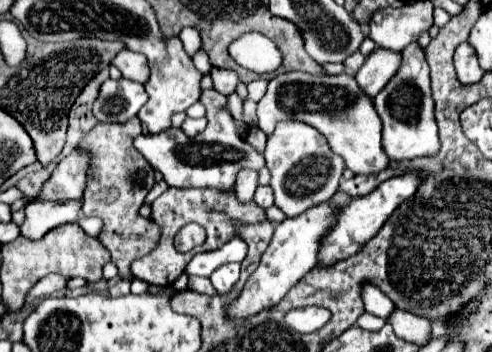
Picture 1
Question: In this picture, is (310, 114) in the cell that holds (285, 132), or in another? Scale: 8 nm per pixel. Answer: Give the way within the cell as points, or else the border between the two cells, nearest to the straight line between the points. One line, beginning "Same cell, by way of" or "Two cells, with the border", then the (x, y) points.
Two cells, with the border (268, 137), (274, 134), (276, 125), (279, 122), (287, 120), (304, 122), (316, 128), (327, 139), (331, 150), (345, 161), (346, 169)

